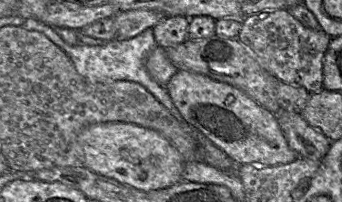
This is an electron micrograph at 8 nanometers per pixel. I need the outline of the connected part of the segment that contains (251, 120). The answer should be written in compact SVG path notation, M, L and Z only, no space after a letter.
M178 70L165 88L183 119L224 151L235 165L277 166L299 158L289 147L277 115L240 89L186 70Z

